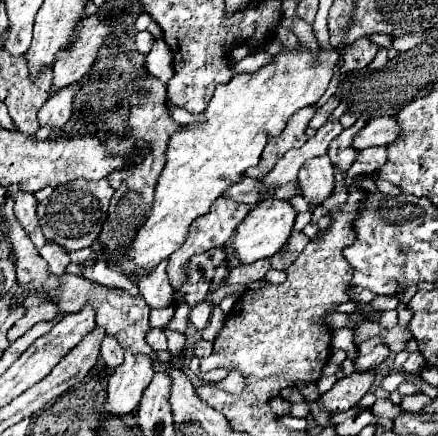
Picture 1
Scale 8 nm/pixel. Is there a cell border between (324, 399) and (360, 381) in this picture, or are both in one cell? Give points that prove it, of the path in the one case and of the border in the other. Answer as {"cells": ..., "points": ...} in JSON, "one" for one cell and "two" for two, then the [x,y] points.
{"cells":"one","points":[[336,393]]}

